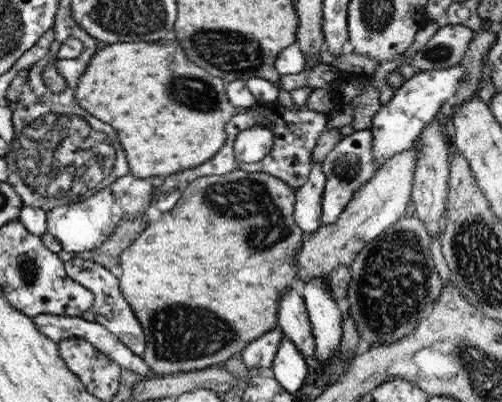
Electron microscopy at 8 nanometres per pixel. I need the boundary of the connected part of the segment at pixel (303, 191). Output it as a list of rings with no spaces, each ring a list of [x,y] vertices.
[[[322,161],[316,162],[312,165],[308,180],[295,192],[294,222],[303,232],[304,240],[307,240],[309,234],[317,233],[322,228],[321,202],[326,185]]]

